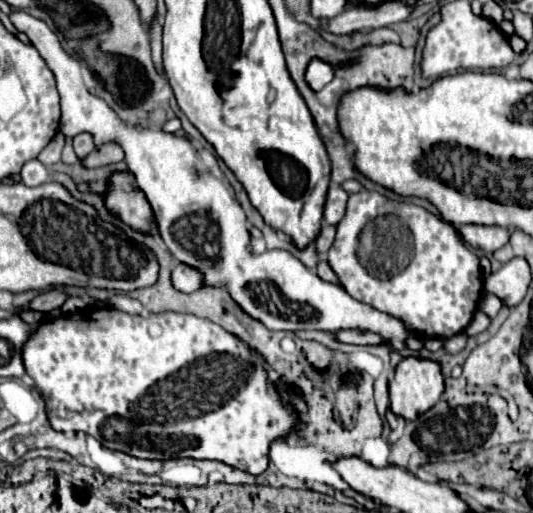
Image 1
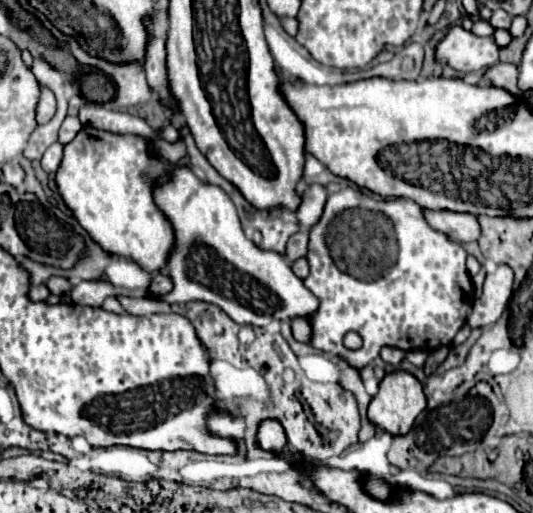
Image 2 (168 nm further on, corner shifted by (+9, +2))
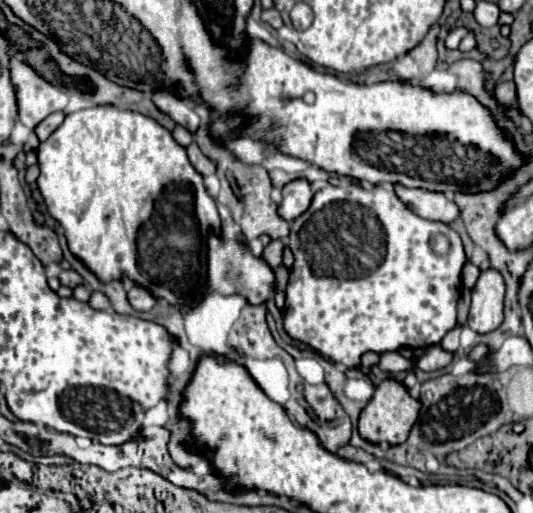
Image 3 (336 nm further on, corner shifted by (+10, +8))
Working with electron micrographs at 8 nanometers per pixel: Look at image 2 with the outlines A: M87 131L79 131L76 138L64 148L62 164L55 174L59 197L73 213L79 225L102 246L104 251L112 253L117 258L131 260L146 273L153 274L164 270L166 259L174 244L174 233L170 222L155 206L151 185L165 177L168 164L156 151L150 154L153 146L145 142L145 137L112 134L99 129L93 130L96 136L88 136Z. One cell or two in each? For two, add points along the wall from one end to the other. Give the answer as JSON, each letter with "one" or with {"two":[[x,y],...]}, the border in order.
{"A":"one"}

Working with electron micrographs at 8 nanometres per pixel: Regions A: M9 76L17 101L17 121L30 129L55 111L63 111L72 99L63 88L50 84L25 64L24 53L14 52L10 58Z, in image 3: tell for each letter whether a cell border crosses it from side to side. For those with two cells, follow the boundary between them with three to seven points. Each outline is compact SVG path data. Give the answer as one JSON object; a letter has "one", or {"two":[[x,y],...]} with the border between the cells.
{"A":"one"}

